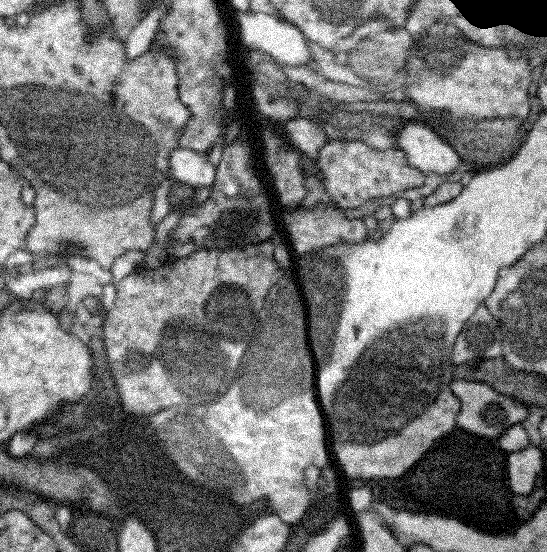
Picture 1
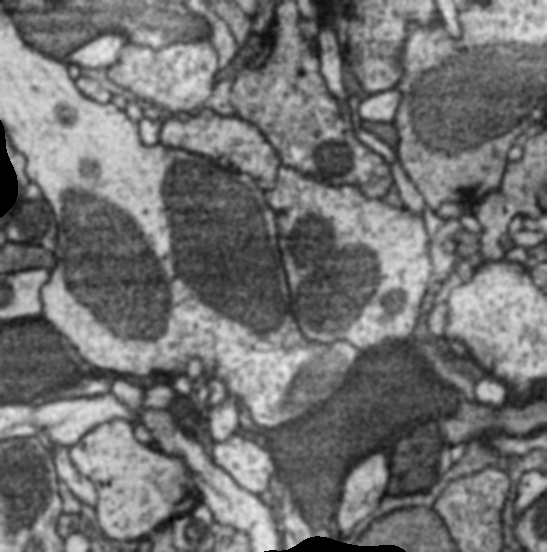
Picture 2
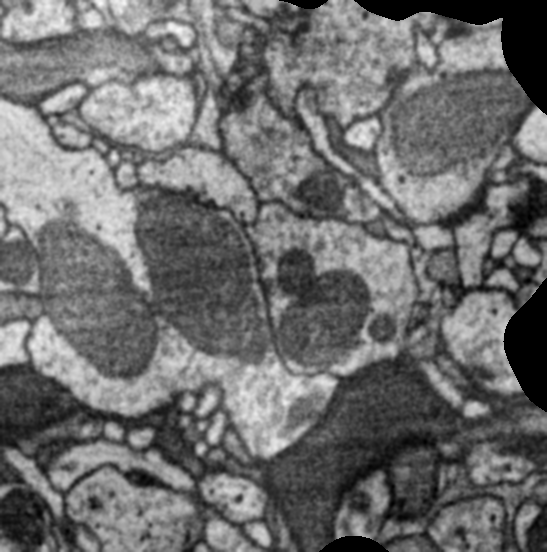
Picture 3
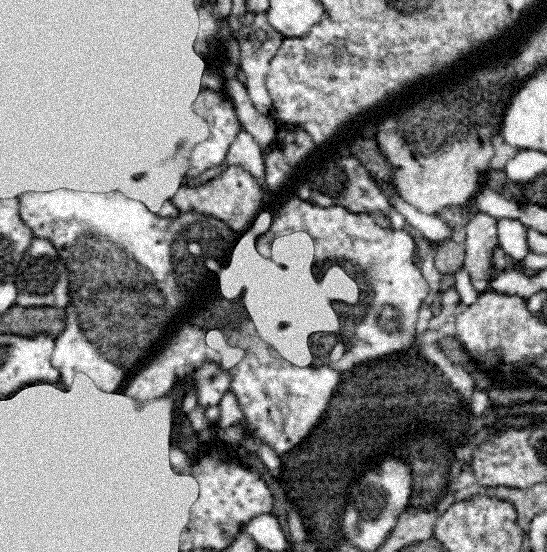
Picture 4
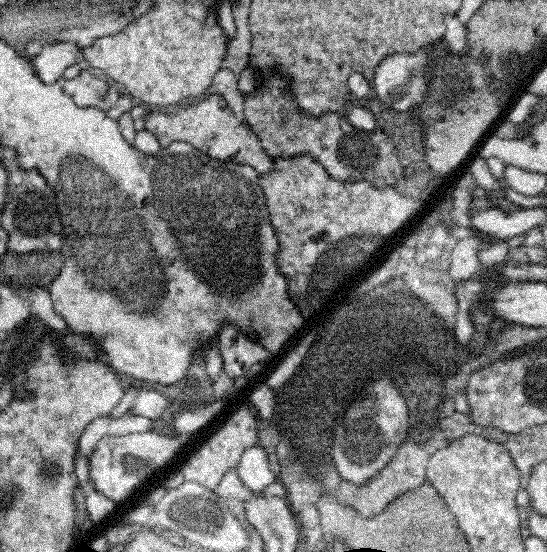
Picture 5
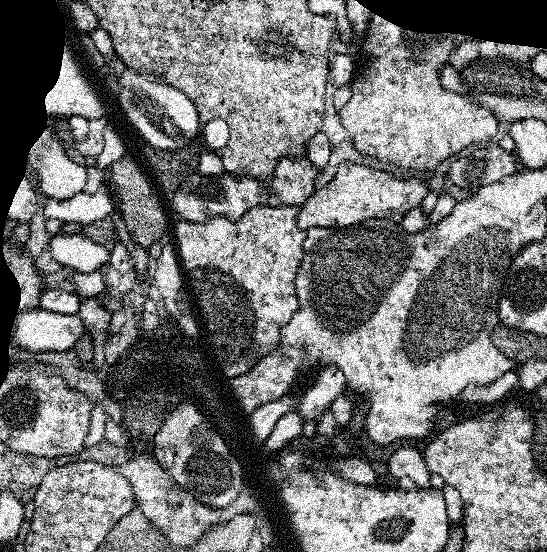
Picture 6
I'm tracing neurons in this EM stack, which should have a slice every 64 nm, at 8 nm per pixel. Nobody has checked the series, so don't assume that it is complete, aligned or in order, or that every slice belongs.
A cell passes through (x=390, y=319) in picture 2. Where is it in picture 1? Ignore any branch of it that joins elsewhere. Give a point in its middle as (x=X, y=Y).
(x=176, y=336)

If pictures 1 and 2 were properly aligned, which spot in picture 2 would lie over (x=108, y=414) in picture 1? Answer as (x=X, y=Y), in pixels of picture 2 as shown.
(x=412, y=359)

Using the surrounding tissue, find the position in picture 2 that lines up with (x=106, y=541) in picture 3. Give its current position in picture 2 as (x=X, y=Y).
(x=109, y=499)

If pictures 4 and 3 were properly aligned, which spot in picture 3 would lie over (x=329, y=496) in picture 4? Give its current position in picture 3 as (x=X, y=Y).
(x=317, y=495)

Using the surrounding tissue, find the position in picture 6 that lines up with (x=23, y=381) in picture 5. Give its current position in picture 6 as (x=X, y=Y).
(x=528, y=455)

